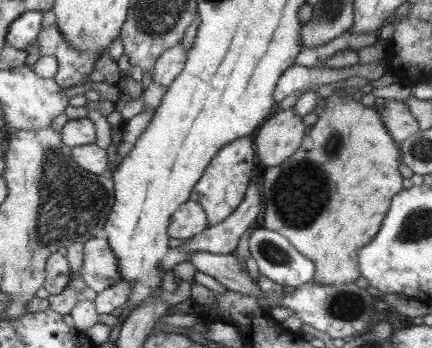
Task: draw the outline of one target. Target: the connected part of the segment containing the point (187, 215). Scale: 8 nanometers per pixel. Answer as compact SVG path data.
M193 200L182 203L178 210L174 211L167 233L172 238L188 240L209 227L205 210Z

